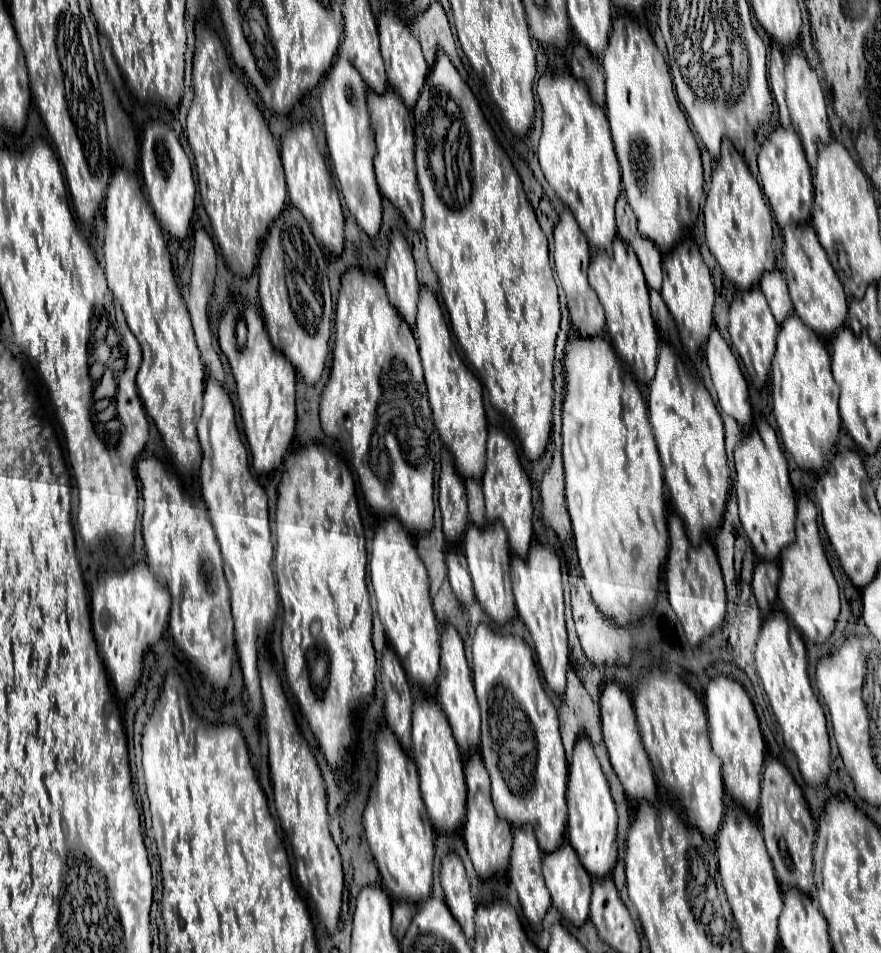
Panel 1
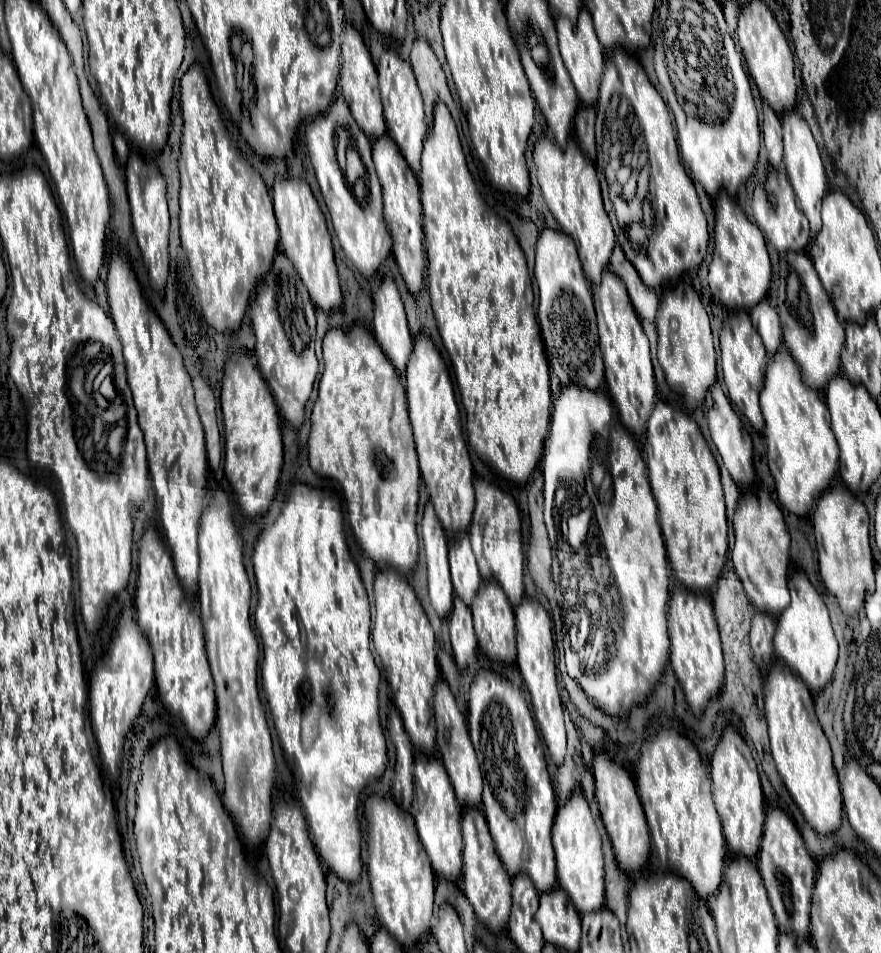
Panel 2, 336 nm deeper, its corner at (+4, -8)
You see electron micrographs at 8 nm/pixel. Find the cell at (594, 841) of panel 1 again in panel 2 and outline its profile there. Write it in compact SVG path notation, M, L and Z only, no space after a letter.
M582 791L572 793L572 797L558 809L556 821L552 827L552 845L556 851L556 869L558 883L580 913L592 913L594 909L604 907L604 855L602 839L594 823L590 805Z

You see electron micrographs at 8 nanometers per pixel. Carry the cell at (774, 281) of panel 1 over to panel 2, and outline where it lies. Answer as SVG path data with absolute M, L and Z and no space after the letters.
M762 301L754 309L750 309L750 317L752 317L752 323L758 329L762 341L764 341L764 347L766 347L768 355L772 355L782 341L778 311L768 301Z

